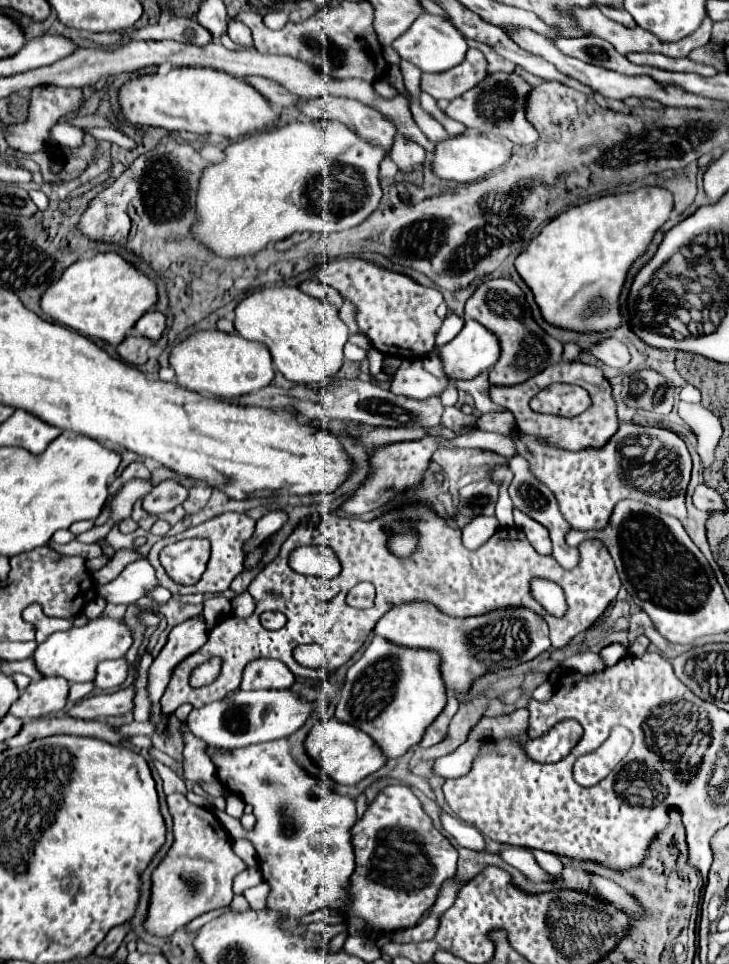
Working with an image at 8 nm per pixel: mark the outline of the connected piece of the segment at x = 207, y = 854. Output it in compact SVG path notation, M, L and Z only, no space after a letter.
M179 793L169 795L167 803L173 815L175 843L153 873L153 895L145 921L147 931L157 937L175 933L179 927L211 909L227 907L233 899L233 877L247 869L243 859L233 853L231 837L219 821L215 825L215 815L209 809L189 803L185 795Z

